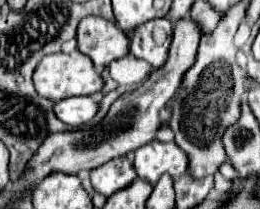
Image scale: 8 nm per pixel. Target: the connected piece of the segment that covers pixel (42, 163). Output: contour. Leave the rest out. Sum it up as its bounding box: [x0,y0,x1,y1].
[21,17,203,189]

